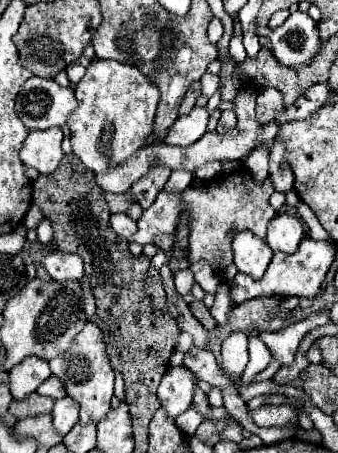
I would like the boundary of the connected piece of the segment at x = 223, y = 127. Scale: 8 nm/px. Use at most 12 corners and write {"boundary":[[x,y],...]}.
{"boundary":[[222,111],[216,131],[226,133],[234,129],[234,111]]}

